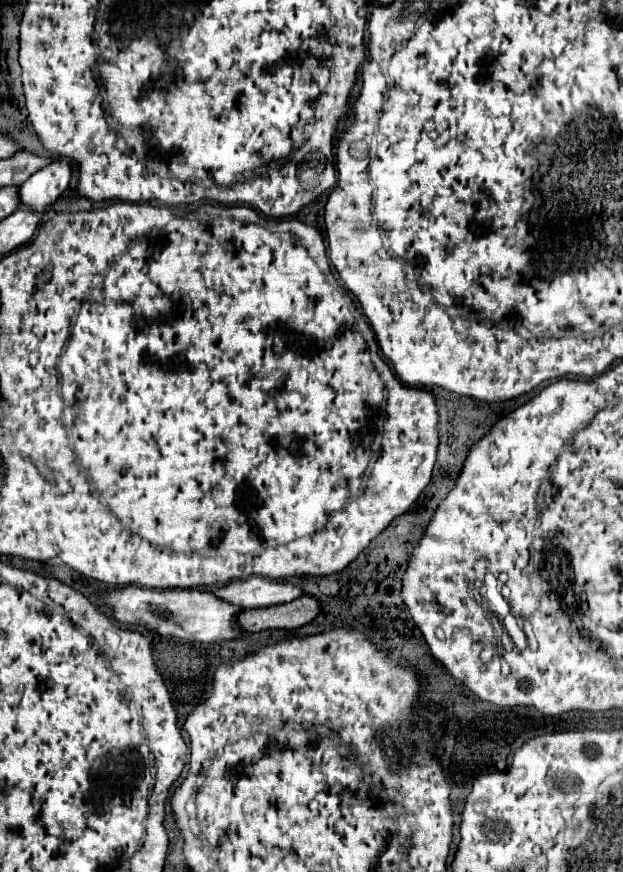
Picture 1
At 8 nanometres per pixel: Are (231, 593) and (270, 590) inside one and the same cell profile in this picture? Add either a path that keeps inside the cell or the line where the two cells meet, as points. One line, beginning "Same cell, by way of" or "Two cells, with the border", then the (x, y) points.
Same cell, by way of (252, 601)

